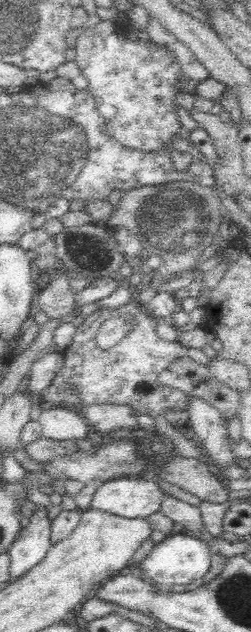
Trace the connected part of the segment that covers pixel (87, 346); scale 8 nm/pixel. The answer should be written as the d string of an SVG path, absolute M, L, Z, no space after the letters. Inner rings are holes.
M131 300L118 309L98 309L85 316L84 322L76 327L73 341L63 351L63 366L60 372L41 395L40 403L47 408L75 408L81 403L108 404L117 408L118 405L124 404L152 418L159 414L165 415L165 412L171 409L181 409L186 414L189 396L161 385L158 382L158 374L179 356L188 356L206 367L210 358L201 349L183 347L177 340L162 340L155 329L158 321L151 319L136 300ZM117 315L133 318L131 323L136 328L135 333L124 337L117 345L107 350L99 348L96 345L96 336L100 326Z

